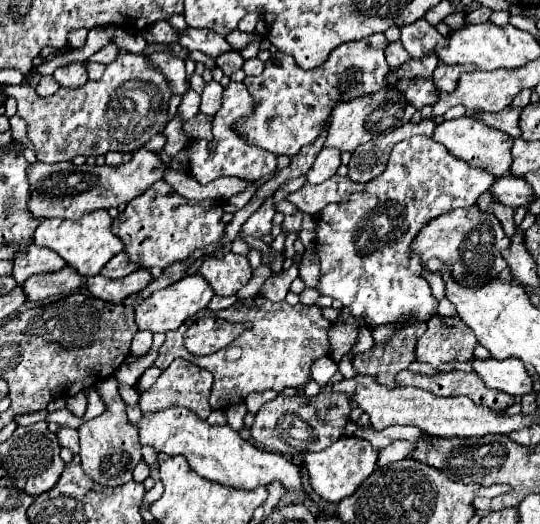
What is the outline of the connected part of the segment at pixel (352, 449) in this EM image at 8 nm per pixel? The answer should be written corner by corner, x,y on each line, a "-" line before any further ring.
341,437
331,447
325,447
319,453
305,455
305,467
309,471
311,487
325,499
339,503
343,497
355,493
355,489
375,471
377,467
377,451
371,447
367,439
359,437

